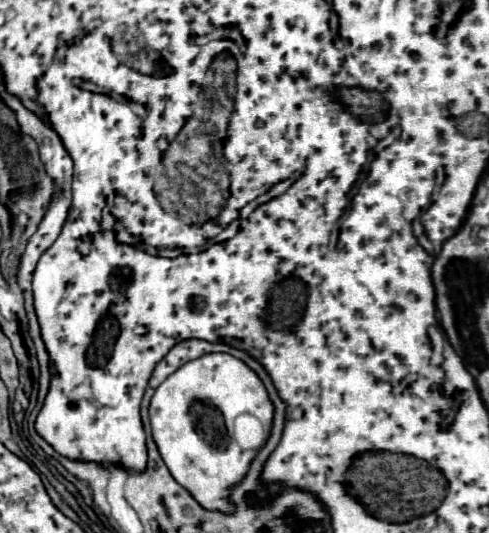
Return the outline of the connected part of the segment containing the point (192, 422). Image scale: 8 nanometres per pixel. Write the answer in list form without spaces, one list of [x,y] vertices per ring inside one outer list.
[[[221,352],[185,362],[151,398],[151,432],[169,472],[209,510],[231,510],[229,488],[241,482],[255,456],[255,450],[239,448],[233,438],[233,420],[245,412],[257,416],[263,428],[271,430],[273,404],[263,382],[245,362]]]

